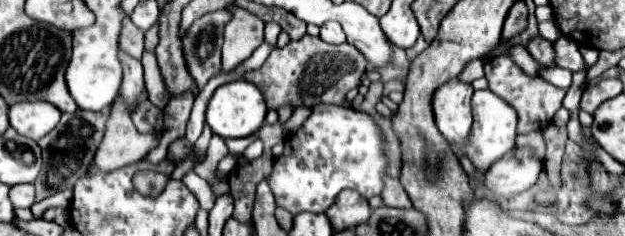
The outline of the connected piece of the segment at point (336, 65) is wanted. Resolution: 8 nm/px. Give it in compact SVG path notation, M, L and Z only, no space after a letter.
M306 34L302 40L290 40L284 48L274 48L262 68L248 72L246 80L260 88L266 106L274 110L282 104L316 106L320 102L328 102L342 106L346 102L346 92L360 84L360 78L366 72L366 64L368 62L362 52L352 44L344 42L334 46Z

